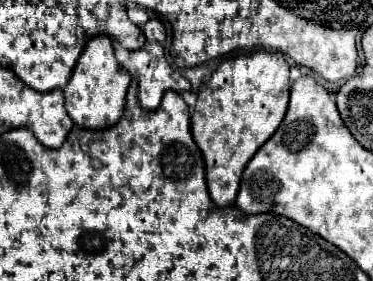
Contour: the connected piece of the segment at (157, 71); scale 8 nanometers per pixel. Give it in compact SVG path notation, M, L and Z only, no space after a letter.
M151 18L145 26L141 26L141 30L145 32L147 36L147 42L141 50L135 50L135 52L127 52L127 50L121 50L119 54L119 60L121 64L127 68L127 72L137 80L137 90L139 90L139 106L143 106L145 110L155 110L163 98L163 92L165 90L173 90L173 92L185 92L191 88L189 80L185 80L181 74L177 74L165 60L163 56L163 46L161 46L161 38L159 34L165 34L165 28L161 24L159 18Z

